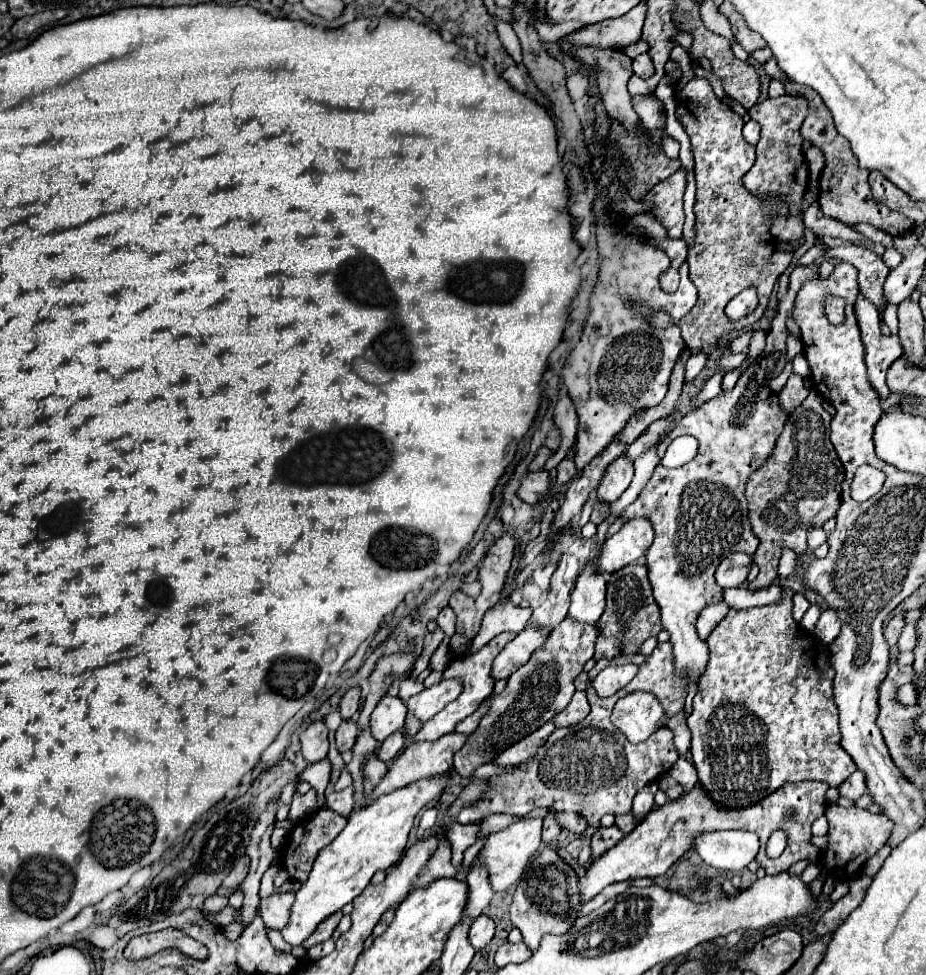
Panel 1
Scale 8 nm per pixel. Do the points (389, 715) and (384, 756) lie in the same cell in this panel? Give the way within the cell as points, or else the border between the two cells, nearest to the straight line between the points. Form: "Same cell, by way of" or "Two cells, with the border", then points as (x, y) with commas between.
Two cells, with the border (379, 744), (385, 742), (386, 739), (389, 739), (389, 736), (392, 736), (393, 734), (395, 734), (395, 732), (404, 729)

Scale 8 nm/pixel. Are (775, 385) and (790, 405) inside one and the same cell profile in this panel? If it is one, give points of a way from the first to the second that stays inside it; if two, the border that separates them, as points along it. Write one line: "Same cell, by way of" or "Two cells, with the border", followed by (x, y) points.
Two cells, with the border (778, 393), (781, 393), (783, 391), (783, 388), (785, 387), (787, 380), (789, 380), (789, 378), (794, 374)

